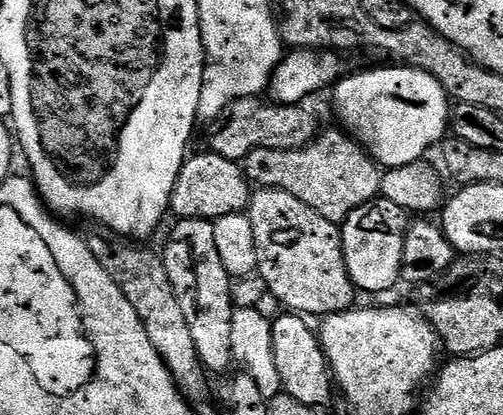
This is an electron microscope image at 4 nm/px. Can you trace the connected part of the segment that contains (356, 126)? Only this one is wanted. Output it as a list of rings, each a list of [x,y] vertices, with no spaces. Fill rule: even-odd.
[[[390,67],[394,68],[374,68],[371,72],[358,72],[355,76],[345,75],[332,88],[334,108],[339,118],[346,123],[345,131],[357,138],[362,147],[386,170],[416,163],[427,155],[425,152],[433,144],[434,147],[441,145],[451,127],[452,111],[452,101],[435,76],[419,68]]]

